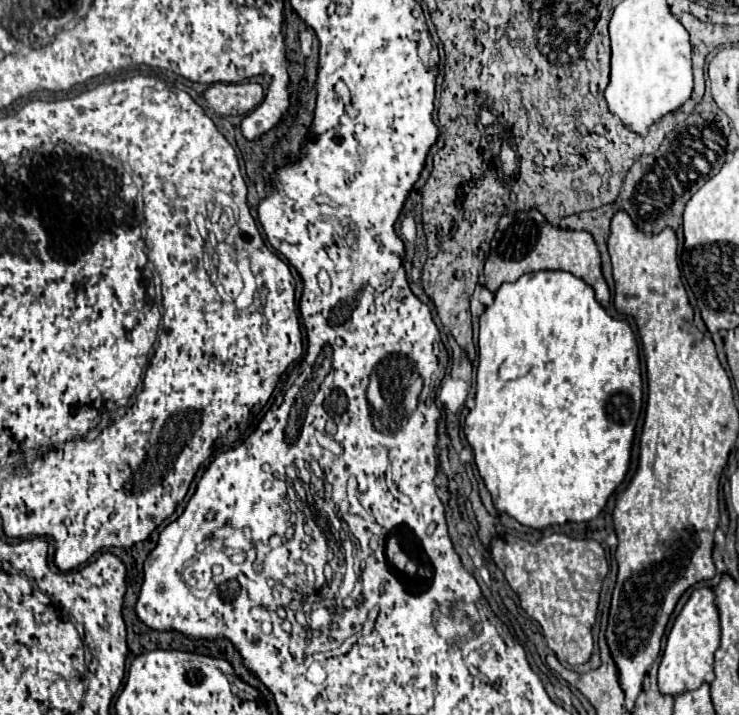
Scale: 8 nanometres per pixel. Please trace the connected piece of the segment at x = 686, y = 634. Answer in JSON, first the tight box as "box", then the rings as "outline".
{"box":[659,587,721,695],"outline":[[[697,587],[689,595],[689,601],[677,615],[659,665],[659,689],[667,695],[679,695],[689,689],[697,689],[701,683],[713,681],[713,655],[719,647],[721,625],[719,611],[715,605],[715,593],[711,587]]]}

